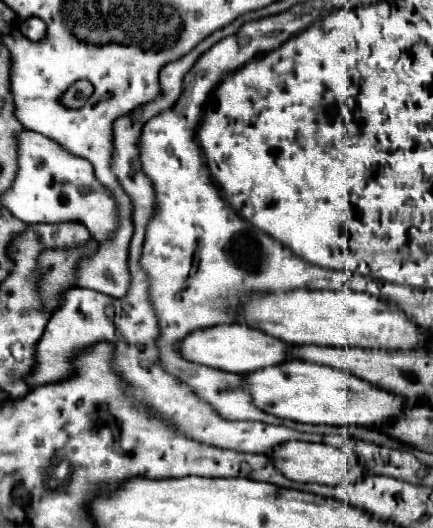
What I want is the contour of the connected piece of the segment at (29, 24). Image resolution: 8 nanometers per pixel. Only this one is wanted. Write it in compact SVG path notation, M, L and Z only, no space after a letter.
M28 18L20 24L20 30L26 38L30 40L40 40L44 36L44 30L46 30L46 24L40 22L40 18Z

